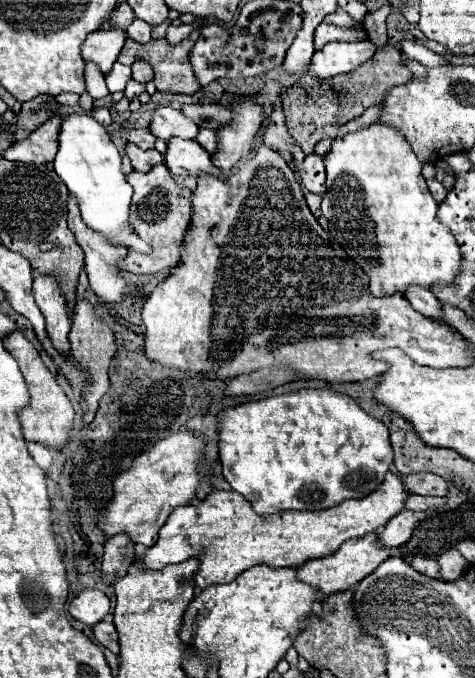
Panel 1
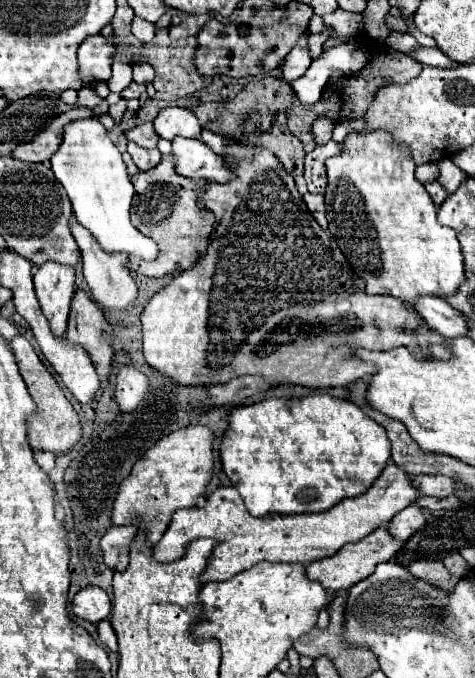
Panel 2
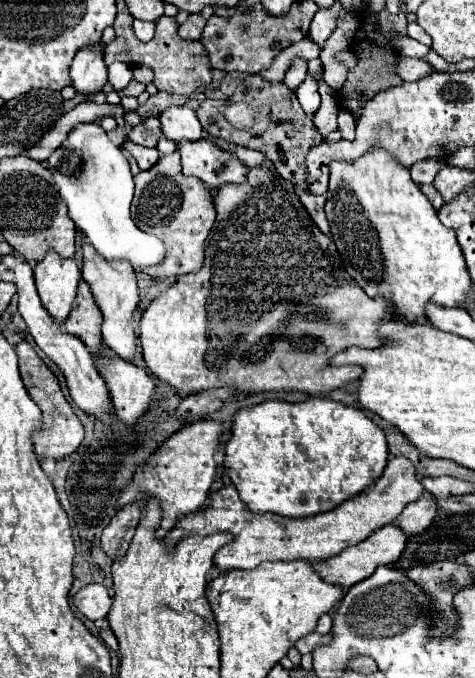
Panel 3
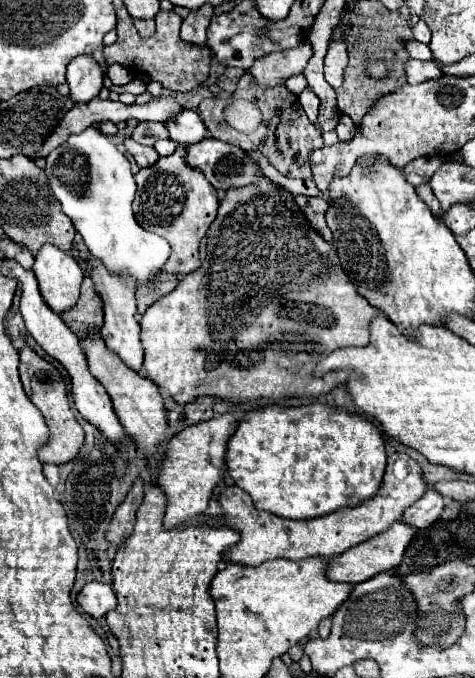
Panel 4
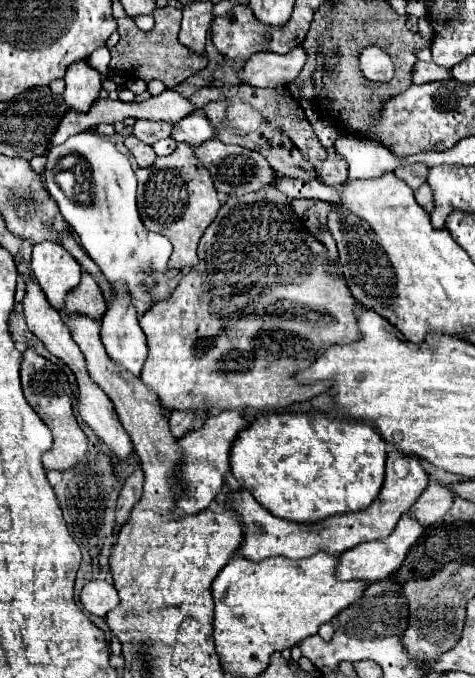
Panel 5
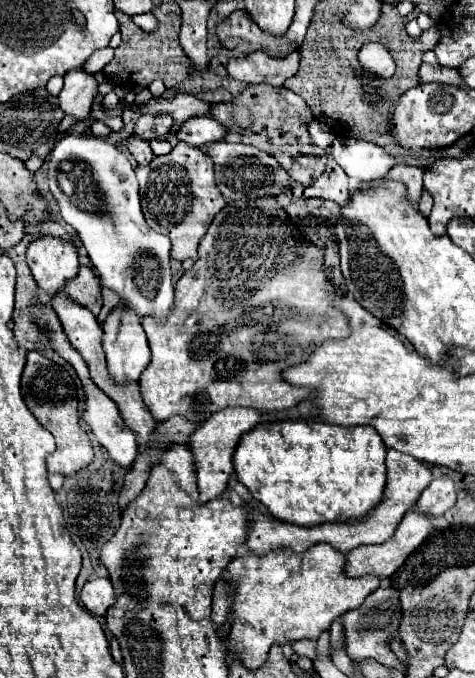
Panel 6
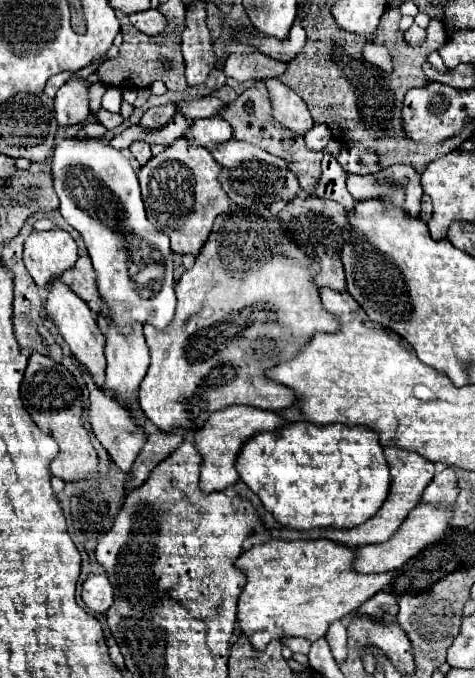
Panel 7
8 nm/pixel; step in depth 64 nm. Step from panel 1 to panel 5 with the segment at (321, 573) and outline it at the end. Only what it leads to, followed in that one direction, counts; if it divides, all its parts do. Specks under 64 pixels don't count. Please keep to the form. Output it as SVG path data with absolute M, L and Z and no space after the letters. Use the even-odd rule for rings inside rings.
M404 514L398 520L394 532L388 538L376 540L376 542L364 542L364 544L352 548L350 552L340 554L340 564L338 564L338 570L336 570L336 578L340 578L340 580L372 580L372 582L378 582L378 580L384 580L384 578L392 576L400 568L400 564L404 562L408 550L420 540L424 530L426 528L424 528L422 522L418 522L410 514Z

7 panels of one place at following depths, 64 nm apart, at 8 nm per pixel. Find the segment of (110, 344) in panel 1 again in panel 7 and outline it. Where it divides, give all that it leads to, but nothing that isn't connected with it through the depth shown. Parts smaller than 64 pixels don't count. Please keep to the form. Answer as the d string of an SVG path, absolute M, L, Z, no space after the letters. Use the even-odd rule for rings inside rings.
M80 256L76 264L66 270L62 276L62 282L74 290L88 306L92 312L100 312L100 296L96 296L96 274L92 272L92 262L90 256Z

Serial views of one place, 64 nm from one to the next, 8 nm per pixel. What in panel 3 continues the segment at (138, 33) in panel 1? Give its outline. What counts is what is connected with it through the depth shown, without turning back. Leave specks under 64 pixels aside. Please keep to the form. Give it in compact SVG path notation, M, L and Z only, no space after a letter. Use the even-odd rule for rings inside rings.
M134 20L134 32L136 36L142 40L142 42L148 42L152 40L154 36L154 22L144 22L144 20Z

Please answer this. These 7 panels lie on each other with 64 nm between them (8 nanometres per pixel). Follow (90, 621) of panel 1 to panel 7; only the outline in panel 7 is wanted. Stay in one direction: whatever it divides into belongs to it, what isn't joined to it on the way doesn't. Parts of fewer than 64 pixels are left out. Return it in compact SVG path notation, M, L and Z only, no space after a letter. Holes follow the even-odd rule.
M92 574L82 584L82 600L94 612L106 612L114 602L114 590L106 574Z

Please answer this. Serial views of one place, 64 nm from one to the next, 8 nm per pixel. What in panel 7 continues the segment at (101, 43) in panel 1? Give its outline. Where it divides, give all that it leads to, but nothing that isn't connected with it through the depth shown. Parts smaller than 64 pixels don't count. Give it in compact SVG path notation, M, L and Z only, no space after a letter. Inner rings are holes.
M84 80L66 82L54 98L54 116L58 128L80 124L88 114L88 84Z

